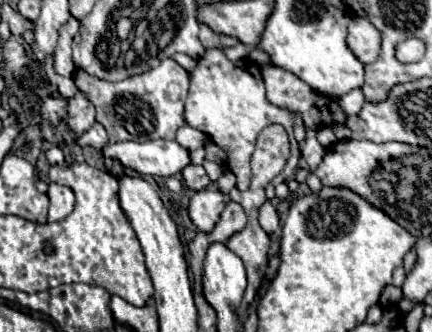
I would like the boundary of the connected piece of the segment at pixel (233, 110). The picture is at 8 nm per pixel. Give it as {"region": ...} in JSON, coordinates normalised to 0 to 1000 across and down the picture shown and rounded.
{"region":[[[481,145],[477,163],[454,187],[454,205],[440,223],[440,271],[426,319],[426,367],[463,398],[477,398],[491,428],[514,440],[528,458],[528,476],[542,482],[542,524],[551,536],[546,566],[569,572],[579,554],[579,470],[588,452],[588,416],[625,380],[625,373],[653,373],[667,398],[671,434],[676,434],[676,470],[669,473],[648,530],[637,536],[616,563],[616,593],[637,593],[637,560],[648,542],[662,545],[683,527],[694,476],[692,434],[681,422],[676,373],[681,349],[667,331],[653,331],[644,319],[620,313],[611,283],[611,247],[606,229],[588,193],[588,223],[579,223],[569,205],[546,199],[532,187],[509,145]]]}

